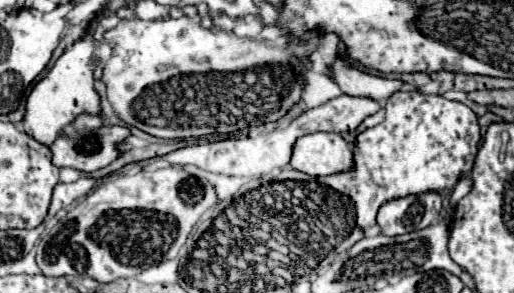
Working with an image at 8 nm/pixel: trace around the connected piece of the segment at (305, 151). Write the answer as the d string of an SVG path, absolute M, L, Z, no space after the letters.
M313 132L297 138L289 162L309 176L329 176L353 166L351 146L333 132Z

